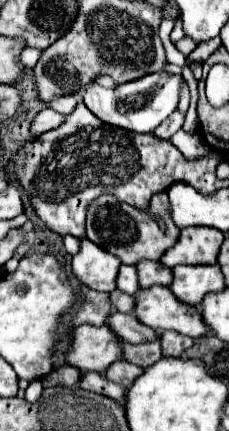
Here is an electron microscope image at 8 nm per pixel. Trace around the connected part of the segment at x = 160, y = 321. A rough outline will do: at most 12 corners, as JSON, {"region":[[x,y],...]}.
{"region":[[163,285],[139,289],[133,313],[159,333],[209,333],[199,309]]}

